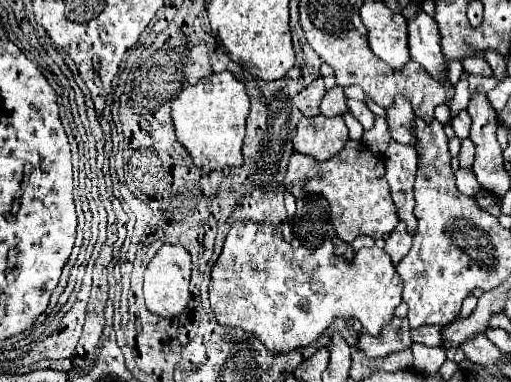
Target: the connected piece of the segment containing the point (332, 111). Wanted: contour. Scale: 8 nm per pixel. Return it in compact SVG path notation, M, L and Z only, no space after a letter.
M332 87L330 91L326 91L326 95L324 95L324 99L322 99L322 103L320 103L320 113L324 113L324 115L328 115L328 117L334 117L334 115L342 115L342 113L346 113L348 109L346 109L346 95L344 95L344 91L342 91L342 87Z

